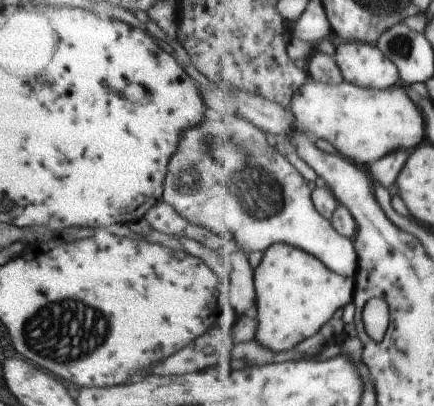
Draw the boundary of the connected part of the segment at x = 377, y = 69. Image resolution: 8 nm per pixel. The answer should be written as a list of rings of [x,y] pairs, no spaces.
[[[345,42],[336,47],[335,60],[343,78],[365,88],[383,90],[401,84],[399,67],[375,44]]]

